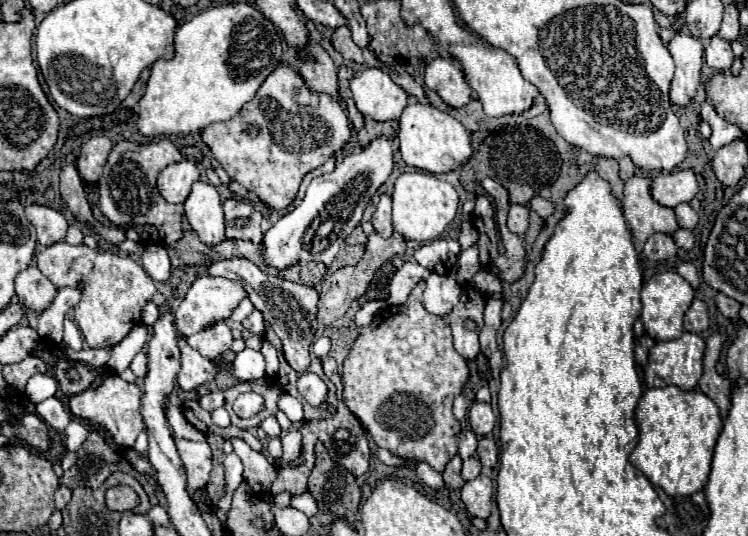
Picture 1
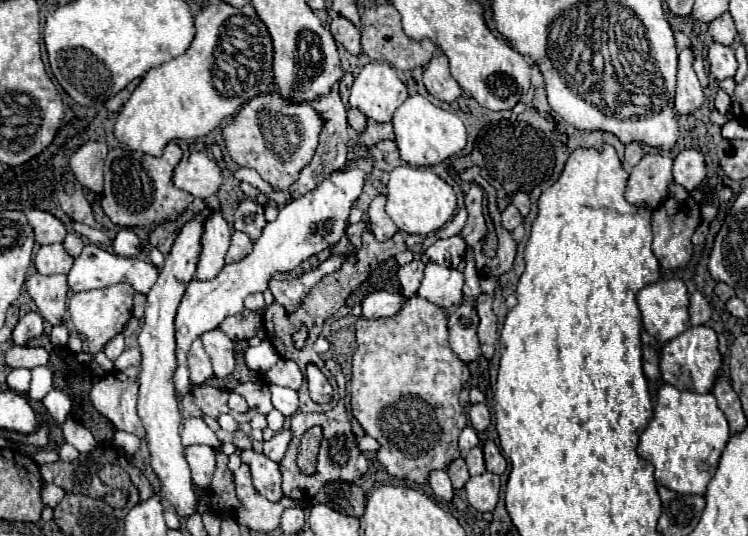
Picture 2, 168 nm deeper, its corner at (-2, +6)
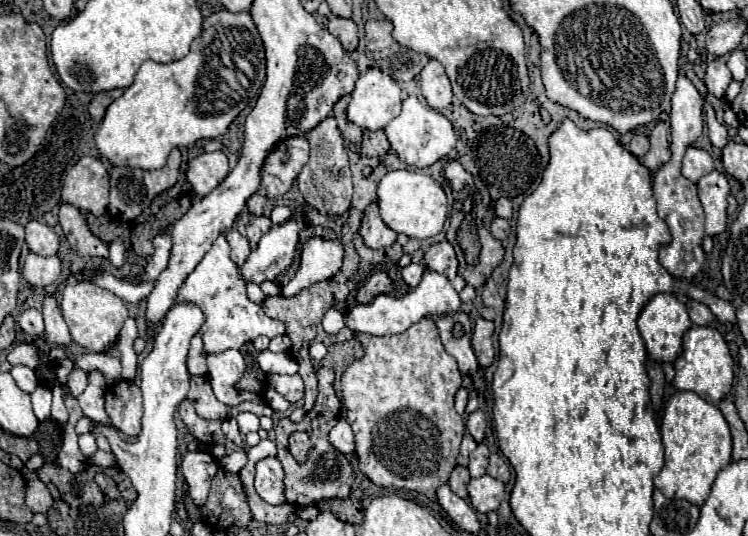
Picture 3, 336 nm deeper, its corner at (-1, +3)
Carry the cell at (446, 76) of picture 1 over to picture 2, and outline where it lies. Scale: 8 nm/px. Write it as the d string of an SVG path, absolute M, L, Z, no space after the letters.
M444 54L434 56L426 66L424 86L428 94L440 102L454 102L462 94L462 88L458 86L458 82L452 78L448 70L448 58Z

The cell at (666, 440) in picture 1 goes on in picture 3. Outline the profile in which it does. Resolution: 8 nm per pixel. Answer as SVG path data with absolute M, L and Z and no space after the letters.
M691 391L671 395L661 419L661 437L665 465L655 477L655 487L667 497L679 497L693 505L703 505L717 473L731 461L731 433L719 407Z

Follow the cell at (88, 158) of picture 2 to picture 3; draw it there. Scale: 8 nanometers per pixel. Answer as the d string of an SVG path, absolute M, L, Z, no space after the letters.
M81 157L65 175L61 201L89 211L93 215L105 215L109 203L109 173L97 157Z

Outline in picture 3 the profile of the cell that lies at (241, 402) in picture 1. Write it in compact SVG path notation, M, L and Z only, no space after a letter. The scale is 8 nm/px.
M227 349L221 353L209 353L207 365L213 393L221 403L239 405L243 401L251 401L257 397L255 393L239 393L235 389L237 381L241 379L241 371L245 371L245 361L239 351Z

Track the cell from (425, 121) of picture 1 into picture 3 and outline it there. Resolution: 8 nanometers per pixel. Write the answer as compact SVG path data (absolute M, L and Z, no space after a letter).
M407 97L403 101L403 111L385 127L385 135L399 159L409 167L429 167L435 161L447 157L457 143L457 135L451 121L429 105L423 105L417 97Z

